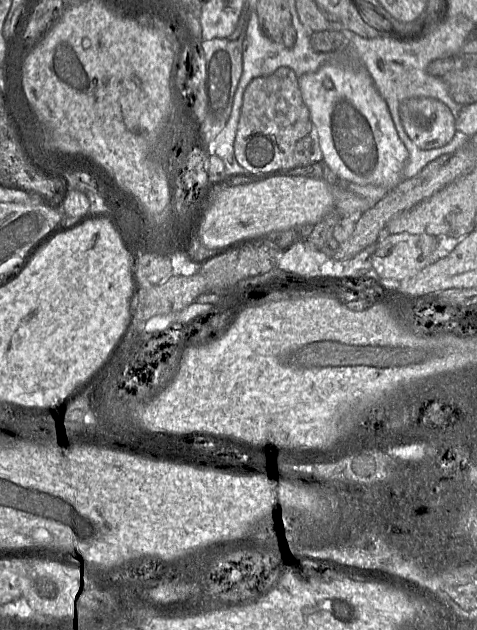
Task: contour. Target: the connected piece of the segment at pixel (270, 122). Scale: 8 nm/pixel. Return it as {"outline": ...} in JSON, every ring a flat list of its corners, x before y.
{"outline":[[289,67,278,68,270,75,254,78,243,94,242,107,234,141,234,154,238,163,249,173,275,173,283,168,296,167,294,147,298,140,310,134,314,125,305,105,299,77]]}

